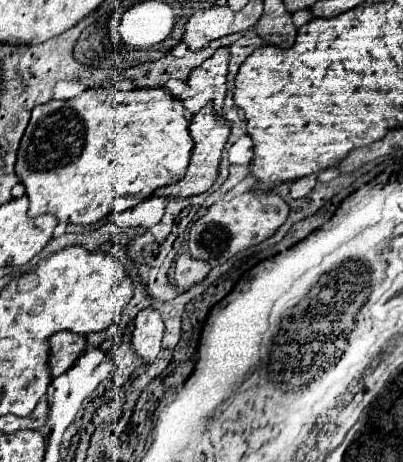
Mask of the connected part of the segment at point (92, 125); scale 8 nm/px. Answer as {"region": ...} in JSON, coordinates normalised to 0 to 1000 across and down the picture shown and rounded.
{"region":[[[243,190],[208,195],[199,208],[174,216],[124,216],[99,225],[79,238],[40,351],[40,377],[74,433],[69,468],[134,463],[144,476],[174,485],[233,485],[268,463],[323,455],[372,429],[387,407],[442,394],[452,377],[462,377],[476,316],[481,307],[467,286],[462,234],[442,212],[412,203],[402,190],[323,199]]]}

